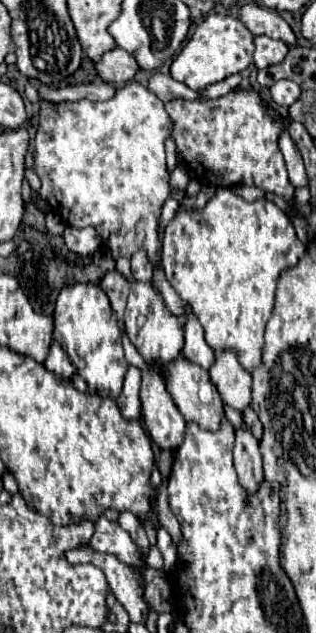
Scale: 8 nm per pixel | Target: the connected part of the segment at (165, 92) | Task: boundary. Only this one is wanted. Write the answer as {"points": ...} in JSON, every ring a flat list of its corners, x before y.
{"points":[[155,71,149,79,149,91,153,91,161,101,171,101,171,99,189,99,189,101,199,101,203,95,195,89,189,89,185,83,175,81,171,75]]}

